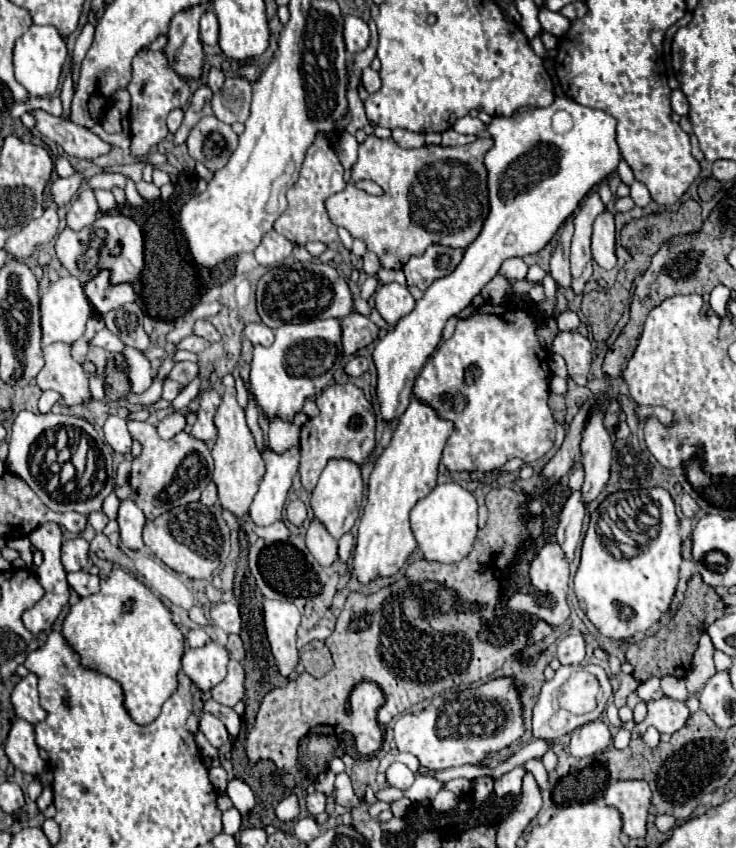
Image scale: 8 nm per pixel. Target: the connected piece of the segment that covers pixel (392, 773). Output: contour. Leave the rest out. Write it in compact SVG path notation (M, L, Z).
M401 762L391 764L387 768L385 776L387 776L387 784L393 786L393 788L399 788L399 790L407 790L413 784L413 780L415 780L415 774Z

